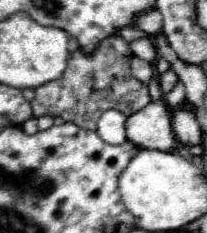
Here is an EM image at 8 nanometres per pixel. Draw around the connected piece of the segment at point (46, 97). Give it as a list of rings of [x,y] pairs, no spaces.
[[[117,34],[103,38],[95,46],[95,50],[89,54],[85,54],[81,48],[75,50],[67,62],[63,76],[59,80],[47,82],[35,90],[35,98],[33,98],[35,118],[43,116],[43,114],[61,116],[65,122],[73,122],[85,130],[95,130],[97,120],[109,108],[115,108],[115,110],[123,112],[125,116],[139,112],[141,108],[145,108],[151,102],[151,96],[147,90],[147,84],[139,82],[133,76],[133,72],[129,68],[131,56],[133,54],[129,50],[129,44]]]

